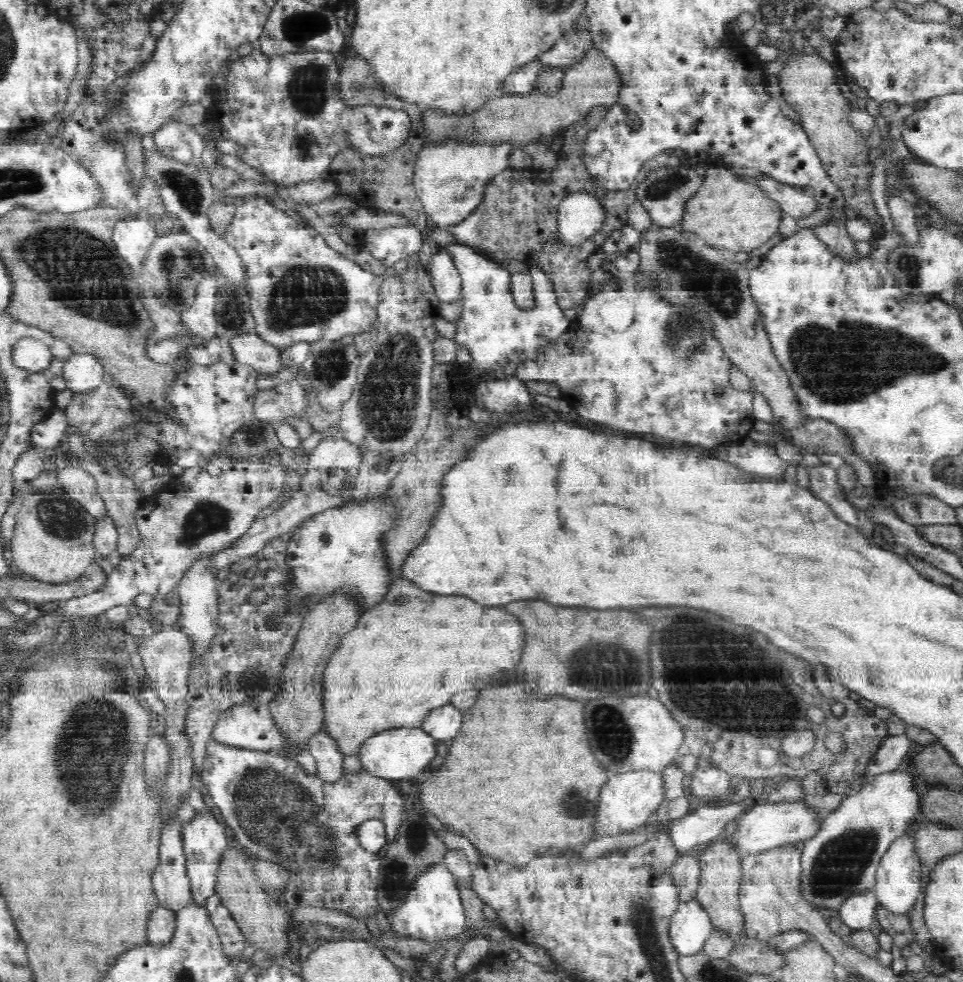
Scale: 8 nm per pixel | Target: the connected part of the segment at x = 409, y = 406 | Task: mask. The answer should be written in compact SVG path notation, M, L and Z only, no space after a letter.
M421 261L419 262L418 269L416 270L416 278L411 279L411 275L403 274L397 275L395 272L393 275L383 275L382 282L379 290L379 303L377 306L377 321L378 334L375 340L371 343L370 348L366 350L366 354L363 354L362 362L358 367L357 372L357 388L350 397L350 400L345 405L342 405L340 410L340 415L337 418L340 428L339 435L346 439L349 443L352 443L355 447L358 447L358 451L361 452L360 464L358 464L358 476L354 479L354 486L356 488L353 490L352 497L356 496L366 496L366 492L378 492L378 488L386 488L388 484L391 484L393 478L400 472L404 461L406 461L406 456L409 452L418 444L422 435L426 432L426 427L428 424L428 419L430 418L430 412L432 412L432 407L430 407L430 386L432 384L432 373L434 366L434 347L432 342L426 337L426 328L432 326L438 318L440 317L440 303L441 300L436 294L432 277L428 270L424 268Z

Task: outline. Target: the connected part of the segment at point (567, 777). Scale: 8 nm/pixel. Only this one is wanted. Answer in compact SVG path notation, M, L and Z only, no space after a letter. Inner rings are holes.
M516 684L500 686L498 690L482 689L477 696L476 704L461 712L464 722L458 736L450 742L444 764L422 784L420 805L466 836L480 853L514 864L526 864L547 845L572 848L591 840L590 818L594 816L592 812L608 774L588 746L582 702L558 694L540 700ZM556 720L564 720L566 730L558 728L556 724L560 722Z

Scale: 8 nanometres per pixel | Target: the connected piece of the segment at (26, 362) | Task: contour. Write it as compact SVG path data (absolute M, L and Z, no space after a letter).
M32 336L20 338L13 350L13 364L32 372L42 372L47 369L54 357L47 344Z

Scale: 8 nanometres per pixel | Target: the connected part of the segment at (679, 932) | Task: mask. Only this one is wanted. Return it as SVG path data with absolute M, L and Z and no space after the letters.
M695 897L680 900L672 914L669 935L672 945L682 954L700 951L714 928L708 911Z

